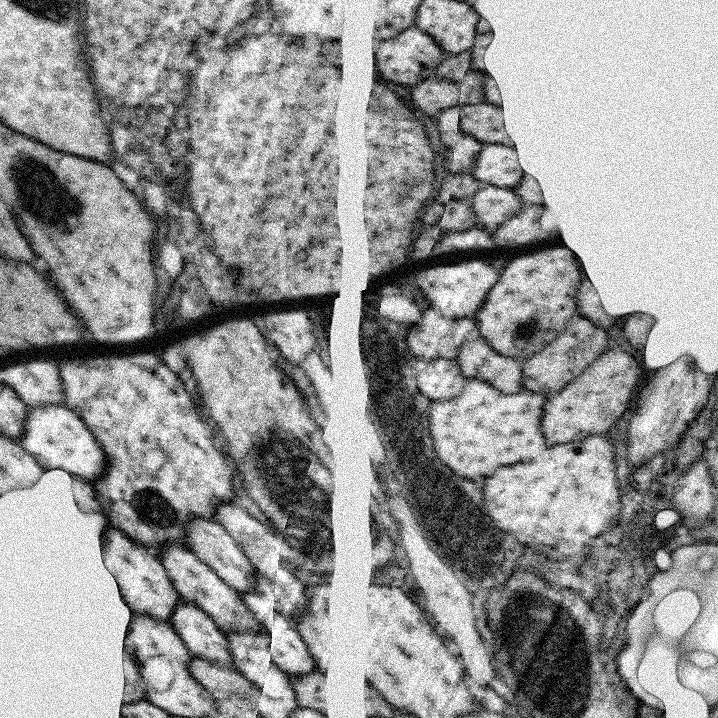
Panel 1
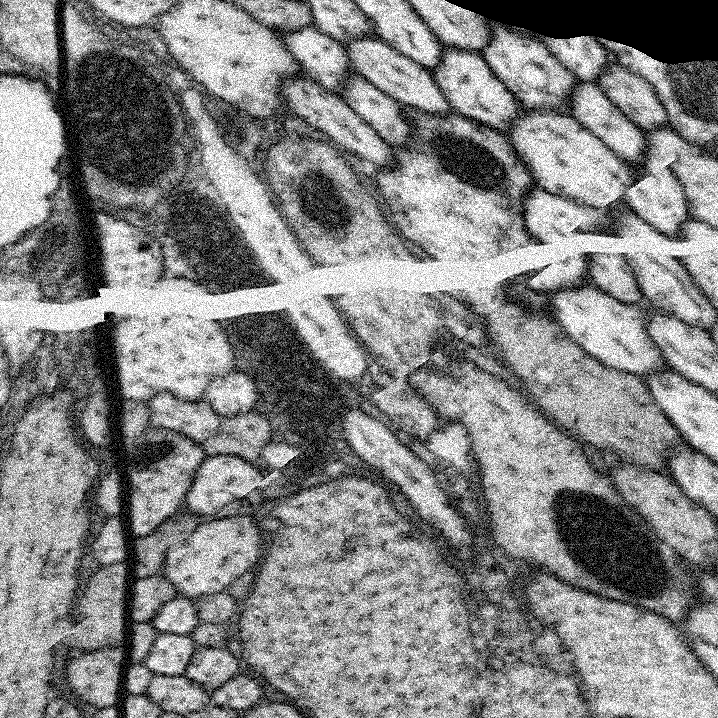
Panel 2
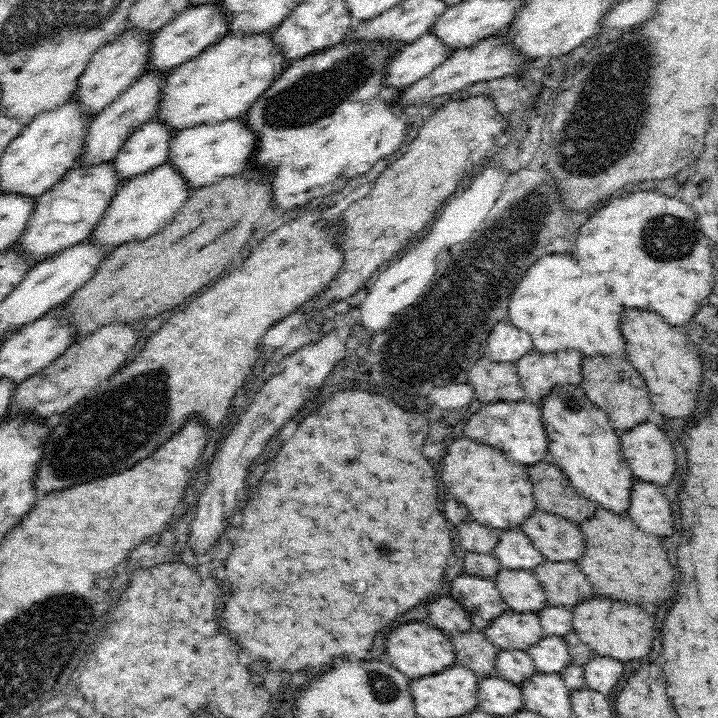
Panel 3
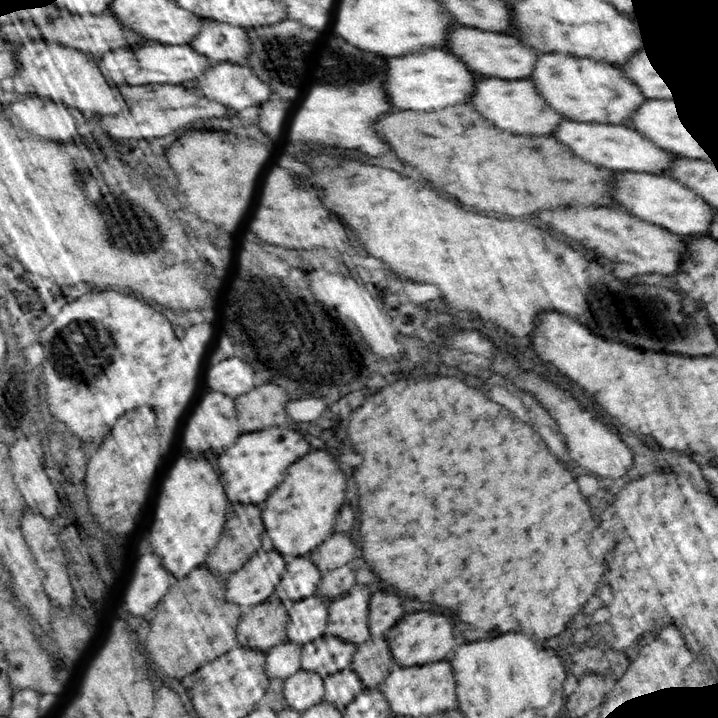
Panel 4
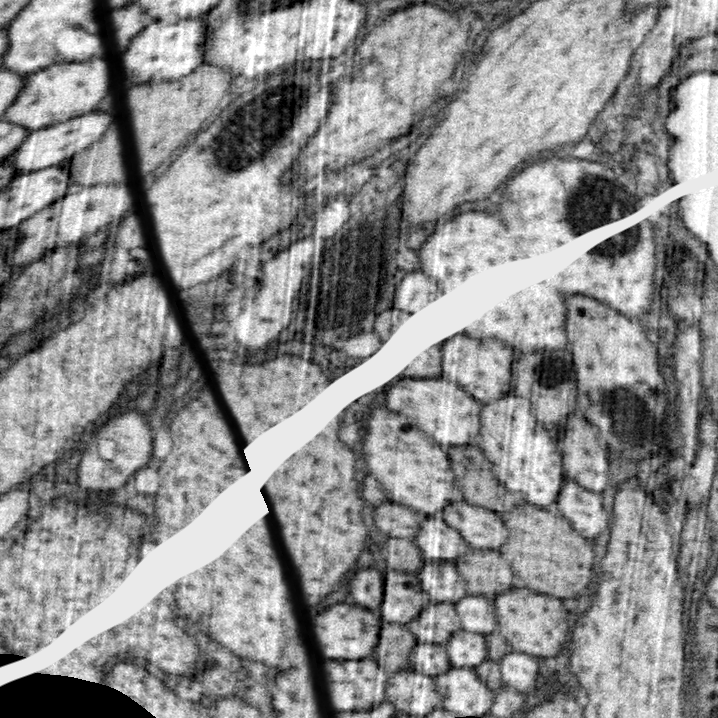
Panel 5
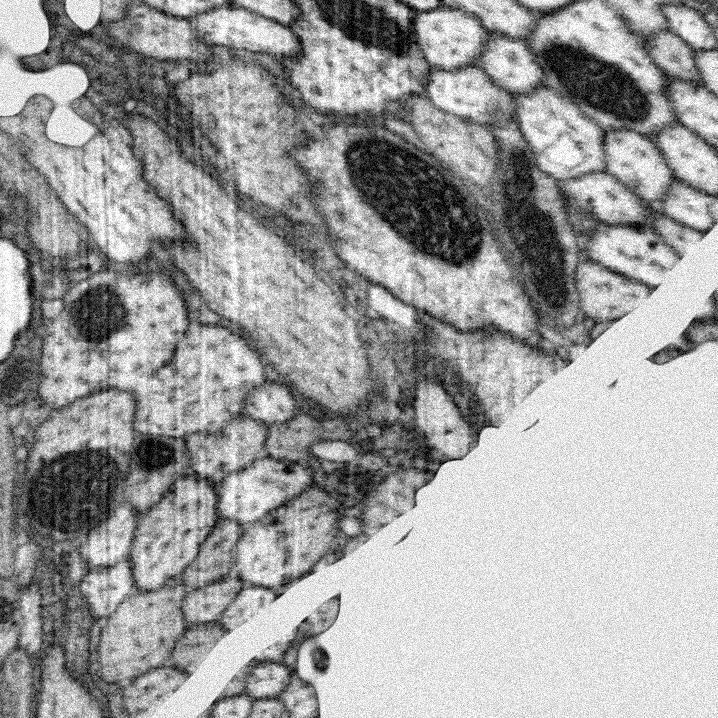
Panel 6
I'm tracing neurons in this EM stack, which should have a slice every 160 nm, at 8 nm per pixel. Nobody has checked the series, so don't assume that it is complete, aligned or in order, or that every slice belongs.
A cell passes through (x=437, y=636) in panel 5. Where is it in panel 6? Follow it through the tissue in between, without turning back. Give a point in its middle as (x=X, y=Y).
(x=266, y=717)

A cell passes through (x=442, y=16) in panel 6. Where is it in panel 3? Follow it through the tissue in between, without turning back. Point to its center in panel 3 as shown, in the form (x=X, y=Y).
(x=224, y=82)

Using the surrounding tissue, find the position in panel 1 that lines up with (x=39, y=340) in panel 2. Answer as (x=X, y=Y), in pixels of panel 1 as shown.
(x=683, y=457)

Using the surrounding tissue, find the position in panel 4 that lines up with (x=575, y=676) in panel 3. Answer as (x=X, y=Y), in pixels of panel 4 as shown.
(x=293, y=712)

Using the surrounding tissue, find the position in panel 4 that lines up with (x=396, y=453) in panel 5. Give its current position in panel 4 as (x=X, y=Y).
(x=307, y=497)

